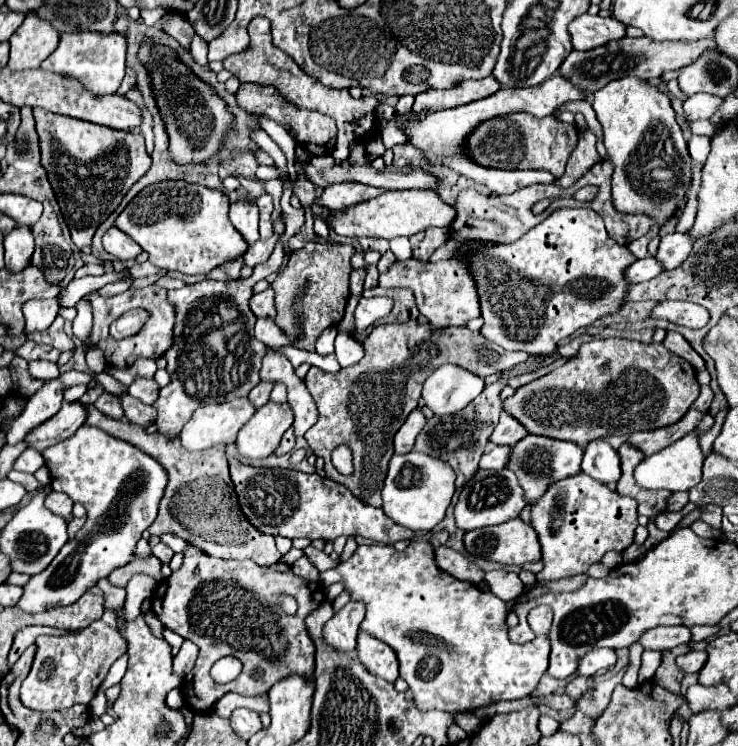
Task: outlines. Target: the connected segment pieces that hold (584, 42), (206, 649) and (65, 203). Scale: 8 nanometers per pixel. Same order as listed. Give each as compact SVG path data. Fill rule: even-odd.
M585 13L571 23L569 31L573 35L573 49L589 51L589 49L605 45L613 39L623 39L627 25L613 17L603 19L599 15L593 17L593 15Z
M189 547L181 569L161 581L151 603L151 611L167 629L191 639L199 647L197 663L185 685L187 705L195 711L209 711L229 691L257 697L289 675L313 679L315 647L307 635L303 617L315 611L323 597L323 585L297 577L281 561L261 567L253 561L223 561L201 553L197 547ZM197 567L199 575L195 577L193 571ZM281 591L297 599L299 609L295 615L285 615L277 607L277 593ZM227 655L241 659L243 671L233 683L219 685L209 679L209 669L219 657Z
M33 107L39 133L41 165L55 191L57 203L71 231L73 243L81 249L91 245L97 227L119 207L127 191L149 171L151 157L145 151L143 135L55 115Z

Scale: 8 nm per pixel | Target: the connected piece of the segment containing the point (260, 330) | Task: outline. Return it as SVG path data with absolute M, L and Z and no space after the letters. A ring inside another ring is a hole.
M257 319L255 337L269 347L291 345L291 343L287 343L287 337L283 337L283 331L279 331L279 327L271 319Z

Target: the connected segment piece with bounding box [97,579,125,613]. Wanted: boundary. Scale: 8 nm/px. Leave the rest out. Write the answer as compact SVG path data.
M99 579L99 581L101 583L97 583L97 587L105 593L105 609L111 609L117 613L125 603L125 589L111 585L107 579Z

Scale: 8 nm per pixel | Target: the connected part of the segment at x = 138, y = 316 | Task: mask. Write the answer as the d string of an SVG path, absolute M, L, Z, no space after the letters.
M131 309L123 317L119 317L117 321L111 324L110 335L116 340L131 337L145 325L147 319L149 319L149 311L145 311L145 309Z

